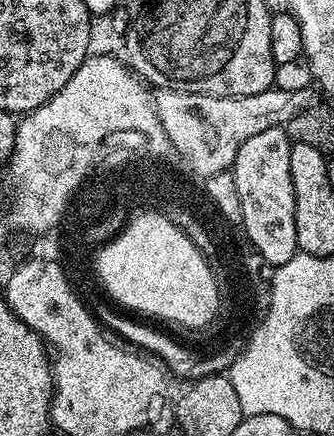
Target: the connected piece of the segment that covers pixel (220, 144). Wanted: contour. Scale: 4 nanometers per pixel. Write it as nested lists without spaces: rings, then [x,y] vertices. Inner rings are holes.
[[[272,87],[256,95],[225,97],[160,89],[161,111],[158,115],[163,117],[163,123],[177,147],[189,157],[197,177],[206,179],[209,175],[228,172],[246,140],[272,127],[285,127],[289,119],[314,104],[312,91],[309,87],[299,91]]]

